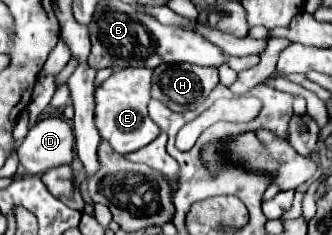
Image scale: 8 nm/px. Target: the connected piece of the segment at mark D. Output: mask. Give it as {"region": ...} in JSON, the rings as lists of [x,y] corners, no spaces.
{"region":[[[60,117],[38,121],[20,145],[18,159],[32,175],[42,175],[52,167],[70,165],[74,159],[74,133],[70,125]]]}

